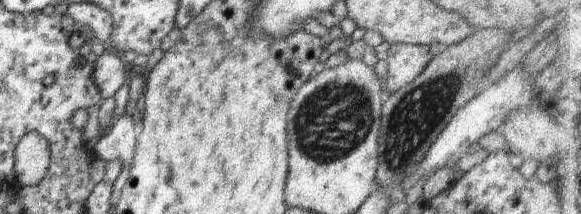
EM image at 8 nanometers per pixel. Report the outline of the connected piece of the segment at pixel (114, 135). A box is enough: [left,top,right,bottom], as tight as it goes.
[94,103,139,167]

